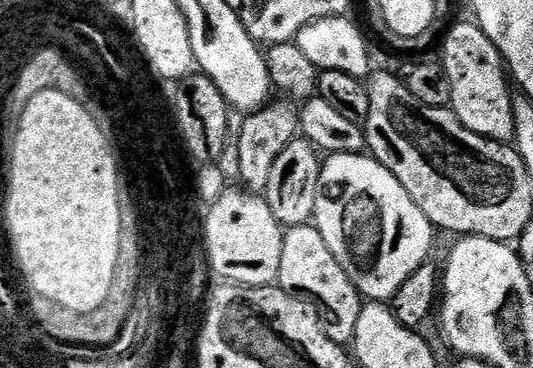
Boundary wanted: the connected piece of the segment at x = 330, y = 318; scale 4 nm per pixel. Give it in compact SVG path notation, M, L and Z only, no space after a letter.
M302 224L290 226L284 231L276 281L281 289L303 300L303 304L313 309L317 323L327 337L342 344L352 343L355 320L361 311L363 299L335 260L335 256L331 256L331 248L323 244L323 236L316 226Z

